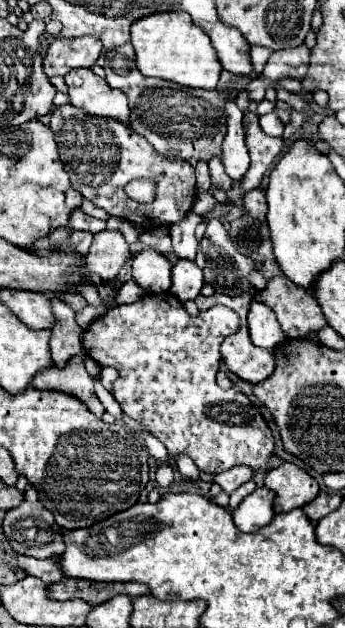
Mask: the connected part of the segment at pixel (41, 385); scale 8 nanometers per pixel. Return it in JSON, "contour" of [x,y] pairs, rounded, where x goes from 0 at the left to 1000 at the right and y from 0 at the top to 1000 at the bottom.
{"contour":[[[238,562],[209,568],[186,584],[139,584],[99,600],[93,613],[104,619],[162,619],[197,626],[238,639],[278,664],[296,664],[301,648],[272,626],[272,607],[243,584],[243,572],[249,565]]]}

